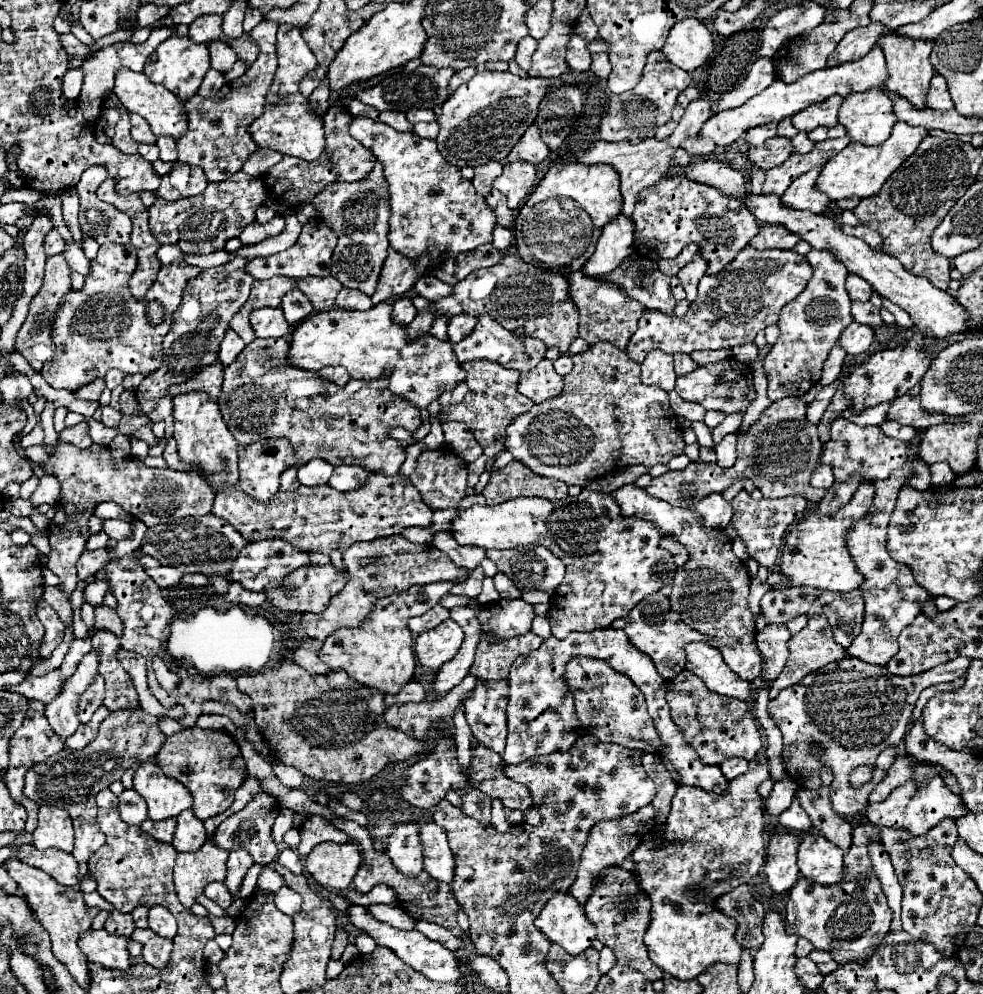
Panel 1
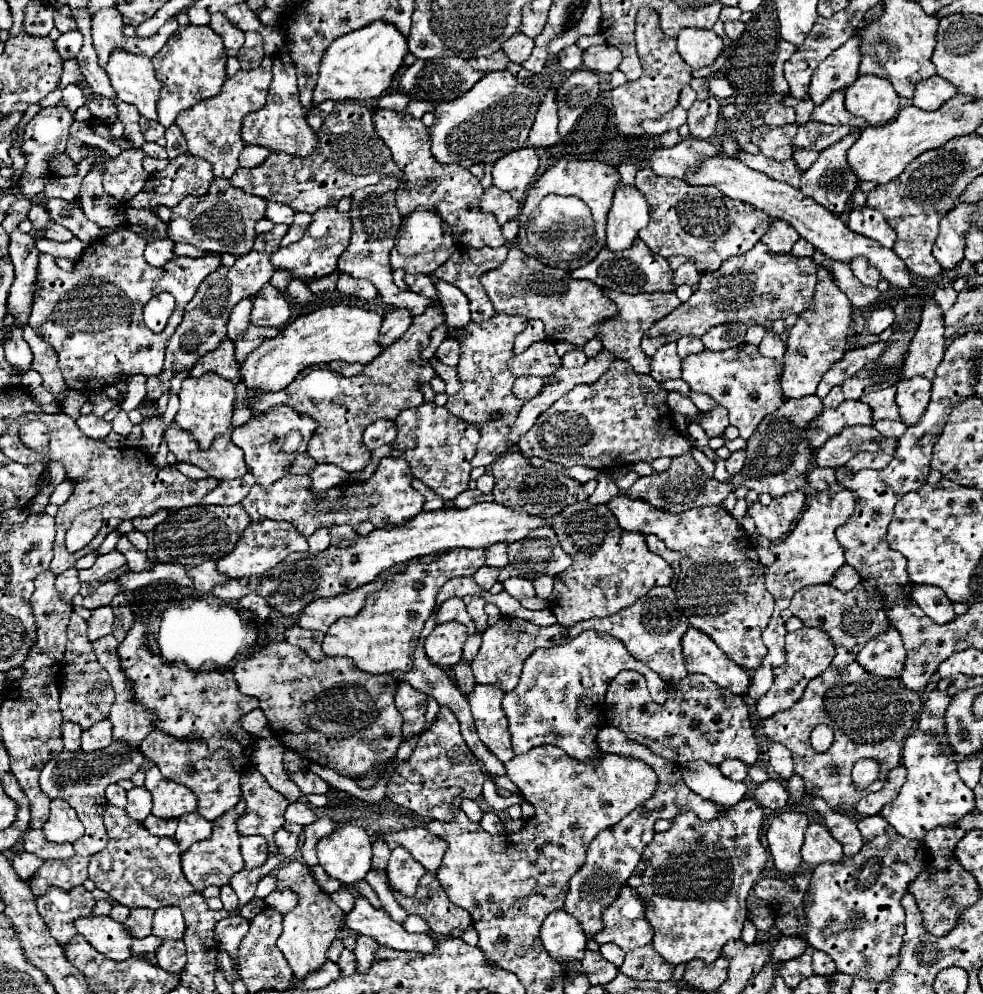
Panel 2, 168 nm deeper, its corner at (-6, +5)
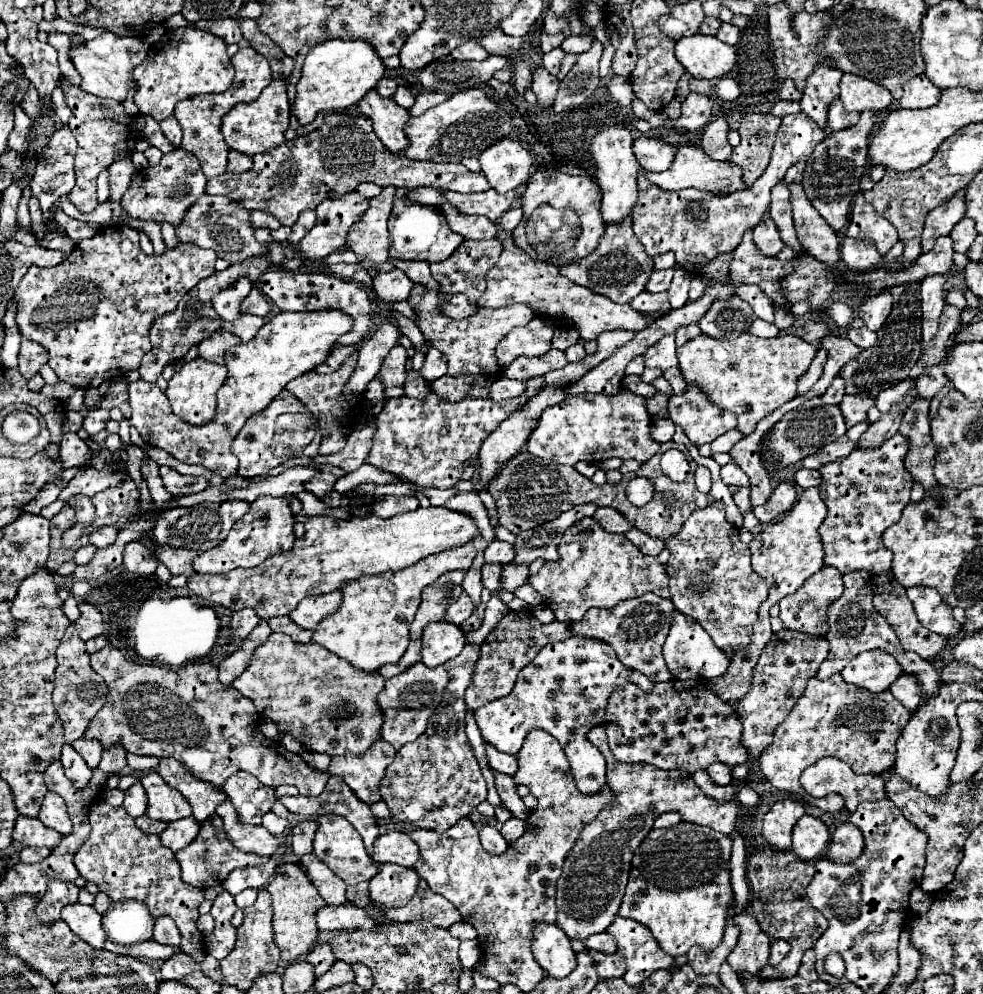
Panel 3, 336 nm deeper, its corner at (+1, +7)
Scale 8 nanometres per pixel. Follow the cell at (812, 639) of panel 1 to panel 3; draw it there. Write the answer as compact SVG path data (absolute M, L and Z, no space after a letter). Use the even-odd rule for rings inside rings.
M783 628L769 640L769 644L765 646L755 666L753 686L745 694L745 698L741 698L737 704L737 716L743 724L741 742L751 756L759 756L761 750L773 740L771 736L775 726L785 720L789 710L805 692L807 680L817 674L819 664L827 658L827 654L829 654L829 644L825 642L823 636L817 638L811 634L801 634L795 630Z

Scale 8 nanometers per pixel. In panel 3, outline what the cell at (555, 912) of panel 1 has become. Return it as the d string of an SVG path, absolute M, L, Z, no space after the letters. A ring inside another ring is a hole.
M537 924L531 950L539 966L553 978L565 978L577 964L571 940L557 924Z

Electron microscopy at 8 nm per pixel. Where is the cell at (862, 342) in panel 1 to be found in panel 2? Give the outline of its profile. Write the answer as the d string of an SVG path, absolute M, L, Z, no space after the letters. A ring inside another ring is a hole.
M890 306L874 308L868 318L868 332L876 336L876 334L884 332L892 322L894 322L894 310Z

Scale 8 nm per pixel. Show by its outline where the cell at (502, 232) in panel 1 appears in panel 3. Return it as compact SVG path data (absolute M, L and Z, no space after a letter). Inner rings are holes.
M513 206L513 208L509 208L509 210L501 216L499 224L501 224L501 228L503 228L505 232L511 232L511 230L521 222L521 216L523 216L521 208L519 208L519 206Z

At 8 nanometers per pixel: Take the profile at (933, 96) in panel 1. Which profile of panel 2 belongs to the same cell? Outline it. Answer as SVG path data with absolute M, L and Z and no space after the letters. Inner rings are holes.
M930 76L916 84L912 104L922 110L938 110L952 96L956 96L956 88L952 88L952 84L948 84L940 76Z

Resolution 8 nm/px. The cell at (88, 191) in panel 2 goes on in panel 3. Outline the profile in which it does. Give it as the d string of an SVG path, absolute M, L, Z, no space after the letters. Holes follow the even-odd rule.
M61 80L59 86L65 90L67 106L71 108L73 116L69 120L69 130L79 142L79 150L75 154L75 174L77 174L77 184L71 190L71 202L81 210L81 212L93 212L99 202L97 202L97 176L101 170L105 170L113 158L117 156L119 150L125 150L131 154L135 150L135 142L143 138L141 126L143 126L143 114L137 116L127 116L123 110L121 102L113 100L101 100L93 94L85 94L81 88L71 86L67 80Z

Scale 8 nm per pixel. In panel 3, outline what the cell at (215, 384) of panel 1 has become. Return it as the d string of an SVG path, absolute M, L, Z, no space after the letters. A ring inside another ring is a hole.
M217 330L211 338L205 338L205 342L201 342L197 346L199 350L199 358L207 360L207 362L215 362L215 364L223 364L225 358L225 350L229 350L231 346L239 344L239 338L225 332L225 330Z

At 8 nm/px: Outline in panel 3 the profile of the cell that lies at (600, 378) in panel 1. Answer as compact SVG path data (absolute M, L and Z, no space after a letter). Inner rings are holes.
M621 388L617 396L577 394L543 410L537 428L531 432L525 448L533 456L547 458L555 464L575 466L577 462L593 462L599 466L607 458L647 462L659 450L659 442L651 438L653 418L647 412L645 398Z

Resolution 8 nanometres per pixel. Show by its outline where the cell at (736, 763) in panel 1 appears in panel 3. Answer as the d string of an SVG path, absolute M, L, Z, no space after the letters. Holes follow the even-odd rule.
M713 764L707 768L709 772L709 778L719 784L719 786L725 786L725 784L731 784L733 782L733 776L731 776L731 766L725 766L725 764Z

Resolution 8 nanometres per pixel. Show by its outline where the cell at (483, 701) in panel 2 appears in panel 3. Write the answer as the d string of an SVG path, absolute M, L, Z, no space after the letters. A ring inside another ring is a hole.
M485 744L485 752L487 752L489 766L493 770L503 772L503 774L509 774L509 776L513 776L517 772L517 760L515 760L515 756L501 754L499 750L495 750L495 746L489 746L489 744Z

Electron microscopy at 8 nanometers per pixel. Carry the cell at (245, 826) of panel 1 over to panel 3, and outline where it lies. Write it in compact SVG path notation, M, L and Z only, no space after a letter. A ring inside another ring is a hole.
M247 772L231 776L223 784L223 792L229 796L231 804L237 810L237 816L245 824L259 826L263 814L267 814L275 804L275 788L263 786Z

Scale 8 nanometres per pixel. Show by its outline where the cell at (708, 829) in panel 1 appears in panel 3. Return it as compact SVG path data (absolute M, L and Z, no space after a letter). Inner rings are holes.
M679 822L663 830L651 830L633 854L633 868L619 908L619 916L633 918L645 924L651 930L657 944L661 946L661 950L667 952L669 956L687 954L691 946L699 946L703 952L715 950L723 938L729 920L729 906L733 900L731 872L729 872L731 846L733 846L731 836L689 822Z

